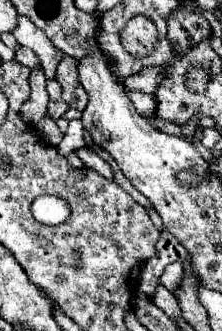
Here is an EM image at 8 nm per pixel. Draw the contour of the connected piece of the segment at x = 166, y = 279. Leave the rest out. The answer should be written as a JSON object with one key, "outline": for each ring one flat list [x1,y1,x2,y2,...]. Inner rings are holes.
{"outline":[[169,264,161,274,161,284,173,292,175,286,179,286,181,278,183,278,183,264]]}

